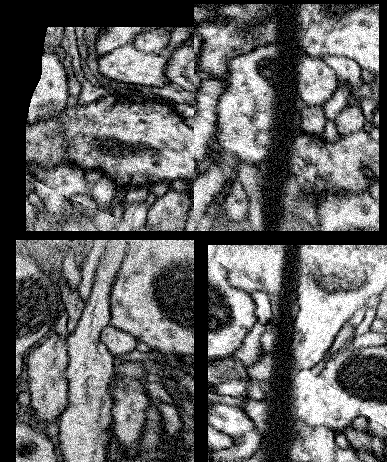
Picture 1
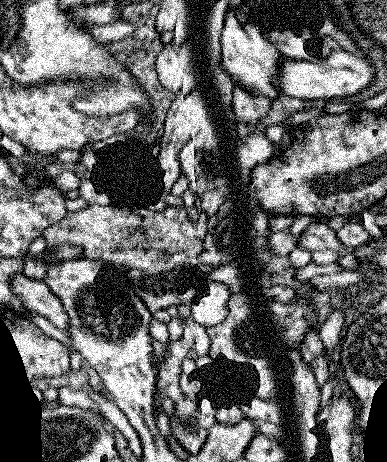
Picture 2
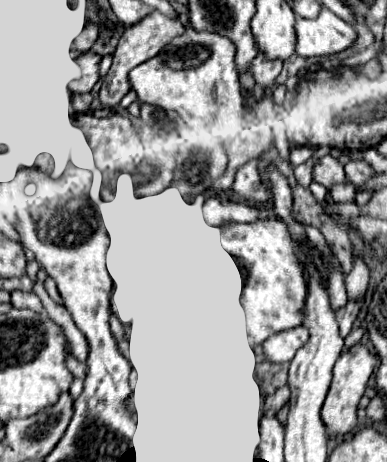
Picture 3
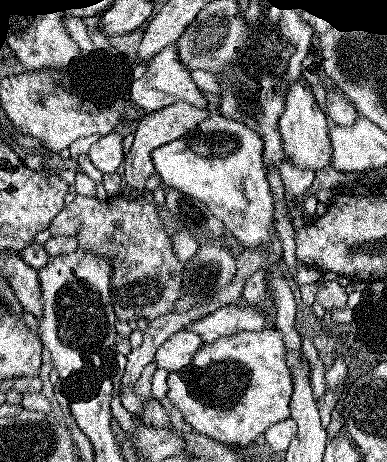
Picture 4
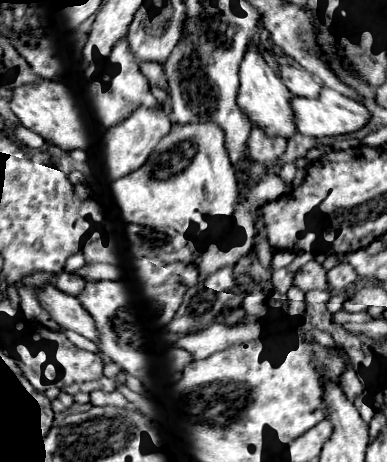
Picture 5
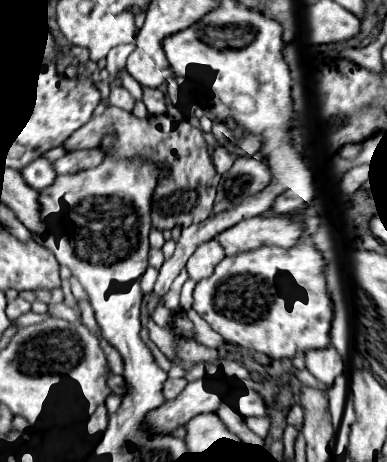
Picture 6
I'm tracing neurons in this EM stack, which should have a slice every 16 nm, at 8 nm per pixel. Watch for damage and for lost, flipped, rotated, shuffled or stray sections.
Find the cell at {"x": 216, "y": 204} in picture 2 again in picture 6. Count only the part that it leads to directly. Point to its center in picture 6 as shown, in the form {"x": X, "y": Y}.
{"x": 222, "y": 160}

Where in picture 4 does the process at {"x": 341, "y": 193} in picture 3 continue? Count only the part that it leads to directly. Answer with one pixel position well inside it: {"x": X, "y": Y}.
{"x": 342, "y": 316}

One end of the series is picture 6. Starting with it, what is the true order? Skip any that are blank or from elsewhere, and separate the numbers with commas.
6, 1, 4, 3, 5, 2

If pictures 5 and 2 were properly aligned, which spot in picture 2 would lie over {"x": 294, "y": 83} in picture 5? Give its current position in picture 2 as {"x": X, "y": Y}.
{"x": 291, "y": 46}

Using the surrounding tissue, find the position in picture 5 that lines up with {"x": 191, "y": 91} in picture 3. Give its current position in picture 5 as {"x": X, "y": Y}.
{"x": 181, "y": 200}

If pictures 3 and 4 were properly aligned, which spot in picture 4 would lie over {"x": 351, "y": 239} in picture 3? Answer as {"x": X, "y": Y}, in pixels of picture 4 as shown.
{"x": 337, "y": 349}

